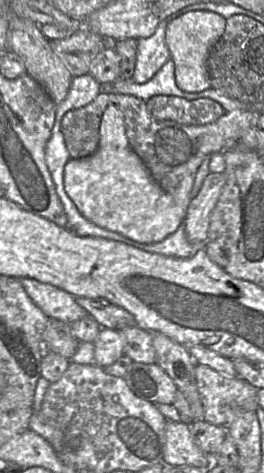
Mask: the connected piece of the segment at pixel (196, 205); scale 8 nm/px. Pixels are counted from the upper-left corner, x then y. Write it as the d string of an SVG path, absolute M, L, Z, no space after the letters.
M210 172L205 177L198 194L191 198L184 219L185 234L192 243L208 240L210 214L226 182L224 172Z

